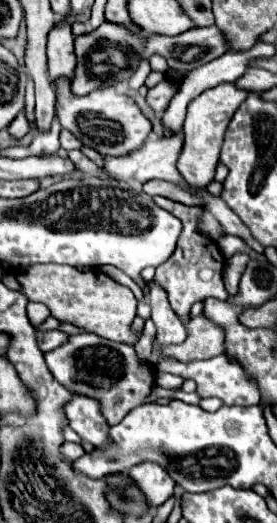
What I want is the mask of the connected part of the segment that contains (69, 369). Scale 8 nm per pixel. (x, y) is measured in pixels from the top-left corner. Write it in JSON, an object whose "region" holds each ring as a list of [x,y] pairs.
{"region":[[[89,332],[69,336],[65,344],[45,354],[45,362],[53,376],[69,392],[93,396],[93,400],[101,404],[101,414],[109,426],[119,424],[133,408],[143,404],[149,392],[155,388],[155,370],[137,360],[133,346],[111,342]]]}

